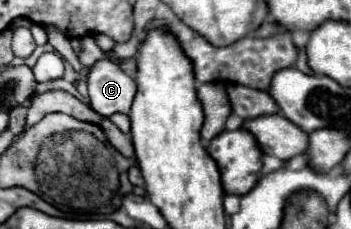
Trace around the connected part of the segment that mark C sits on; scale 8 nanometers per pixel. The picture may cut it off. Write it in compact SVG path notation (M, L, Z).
M99 60L89 72L89 98L91 106L105 118L115 112L127 114L137 92L135 80L111 60Z

